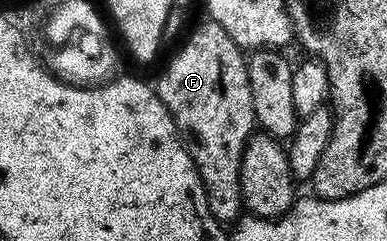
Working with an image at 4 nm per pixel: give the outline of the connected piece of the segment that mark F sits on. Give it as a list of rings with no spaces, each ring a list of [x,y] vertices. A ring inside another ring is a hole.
[[[210,18],[192,32],[192,37],[180,48],[180,53],[168,64],[164,72],[165,80],[155,81],[157,96],[163,99],[169,114],[176,122],[184,147],[192,154],[198,174],[204,183],[206,198],[214,218],[221,222],[235,221],[242,212],[240,199],[240,163],[242,150],[249,136],[253,135],[256,115],[254,102],[250,98],[250,82],[245,53],[233,42],[230,34],[222,30]]]

